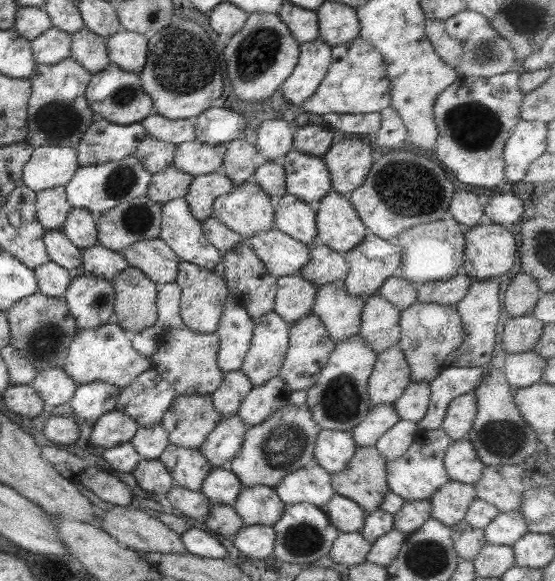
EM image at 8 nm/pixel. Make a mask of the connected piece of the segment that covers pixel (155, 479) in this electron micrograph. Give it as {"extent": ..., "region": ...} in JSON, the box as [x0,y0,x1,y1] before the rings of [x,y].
{"extent":[130,458,173,496],"region":[[[142,458],[130,473],[134,476],[137,486],[151,494],[166,496],[173,486],[173,479],[158,459]]]}

